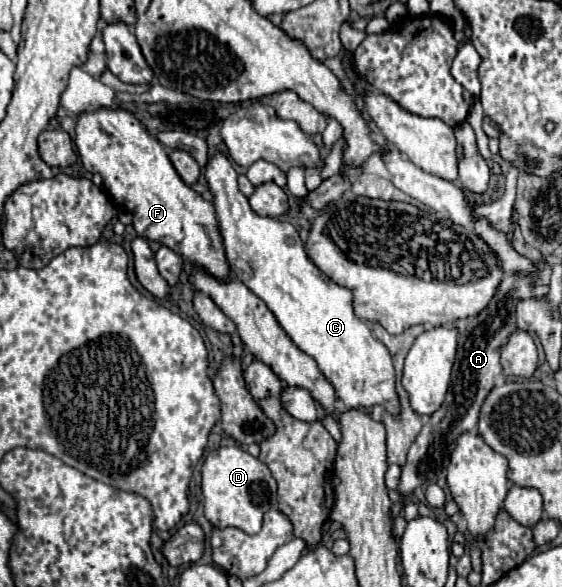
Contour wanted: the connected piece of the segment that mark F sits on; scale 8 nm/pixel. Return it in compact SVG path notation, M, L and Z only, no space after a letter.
M124 109L82 113L76 123L74 143L84 167L90 173L100 173L114 203L132 213L134 229L140 237L160 241L220 281L230 277L232 271L226 261L214 205L180 179L166 149L132 113Z

